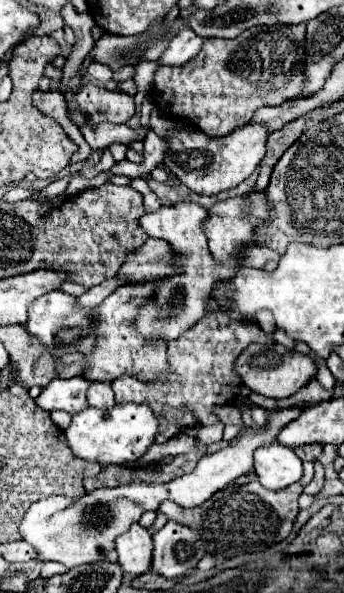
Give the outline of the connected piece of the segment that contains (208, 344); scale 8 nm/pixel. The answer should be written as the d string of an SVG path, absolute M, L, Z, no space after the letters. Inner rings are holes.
M222 311L206 313L192 329L182 333L182 337L168 343L168 371L174 379L170 381L154 381L154 383L140 383L136 377L118 377L112 383L116 393L116 403L144 403L148 405L160 419L160 431L166 429L166 419L162 411L166 407L172 409L188 409L196 415L202 425L218 423L220 419L212 413L214 405L228 405L234 401L236 393L234 387L240 385L234 373L234 361L242 349L250 343L274 343L272 335L266 335L256 321L234 319Z

